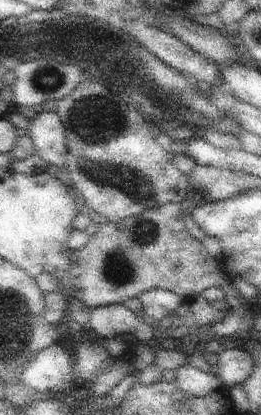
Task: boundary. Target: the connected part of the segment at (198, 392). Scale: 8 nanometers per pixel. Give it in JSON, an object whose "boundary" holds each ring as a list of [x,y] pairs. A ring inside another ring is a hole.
{"boundary":[[[193,363],[183,364],[176,370],[175,381],[177,385],[194,396],[204,396],[212,391],[224,390],[223,380],[217,374],[204,372],[194,366]]]}

